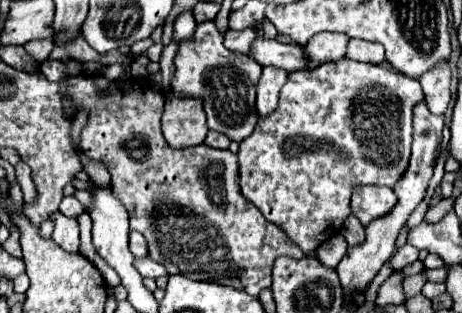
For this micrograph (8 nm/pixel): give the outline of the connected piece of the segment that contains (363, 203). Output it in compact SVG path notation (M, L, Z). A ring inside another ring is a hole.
M366 185L354 191L352 195L352 213L366 227L370 221L384 217L396 205L396 193L390 187Z

